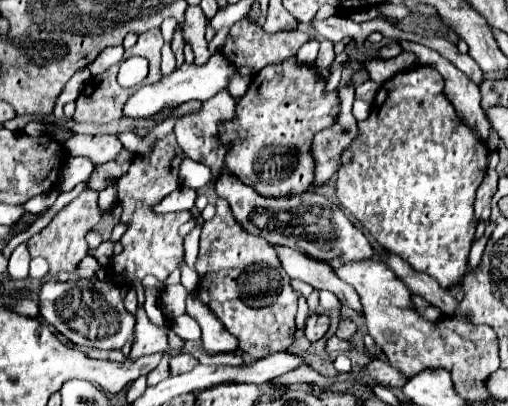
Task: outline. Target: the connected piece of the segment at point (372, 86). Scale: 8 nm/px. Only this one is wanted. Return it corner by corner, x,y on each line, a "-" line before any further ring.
367,80
361,86
357,87
355,90
356,98
367,99
370,95
379,90
380,86
371,80

